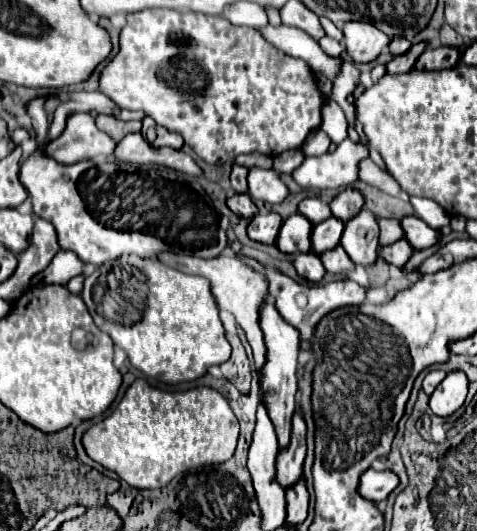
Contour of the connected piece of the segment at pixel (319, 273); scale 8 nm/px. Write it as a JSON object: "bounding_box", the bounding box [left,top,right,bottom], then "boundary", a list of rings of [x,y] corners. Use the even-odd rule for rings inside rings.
{"bounding_box":[293,252,325,284],"boundary":[[[311,252],[309,254],[299,254],[293,260],[293,266],[295,266],[295,270],[297,270],[297,274],[301,278],[305,278],[305,280],[309,280],[313,284],[317,284],[323,278],[323,274],[325,274],[325,268],[323,268],[321,260],[315,254],[311,254]]]}

